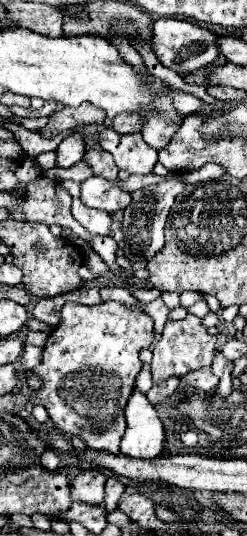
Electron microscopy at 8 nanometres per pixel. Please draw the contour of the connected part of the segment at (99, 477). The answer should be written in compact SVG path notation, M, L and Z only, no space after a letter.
M94 467L80 471L70 485L72 499L86 503L100 503L104 499L106 479L108 475L104 471L96 471Z

